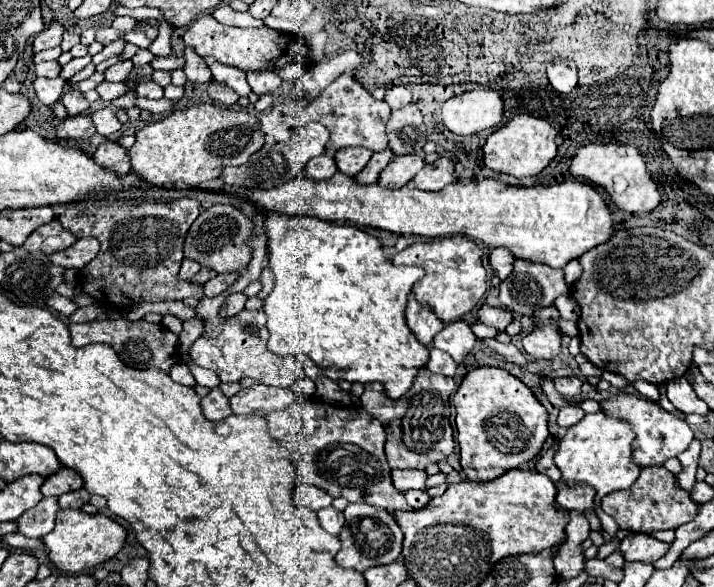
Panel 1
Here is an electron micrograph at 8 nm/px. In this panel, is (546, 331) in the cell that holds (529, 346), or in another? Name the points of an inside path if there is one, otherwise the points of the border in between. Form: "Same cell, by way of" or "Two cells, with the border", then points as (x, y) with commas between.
Same cell, by way of (541, 341)

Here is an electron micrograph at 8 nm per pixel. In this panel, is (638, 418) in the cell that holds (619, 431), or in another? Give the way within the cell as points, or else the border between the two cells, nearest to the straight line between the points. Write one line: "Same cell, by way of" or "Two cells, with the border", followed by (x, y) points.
Two cells, with the border (602, 410), (606, 412), (606, 415), (623, 419), (632, 426), (634, 433), (636, 433), (636, 438), (632, 443), (632, 459), (638, 465), (641, 465)

